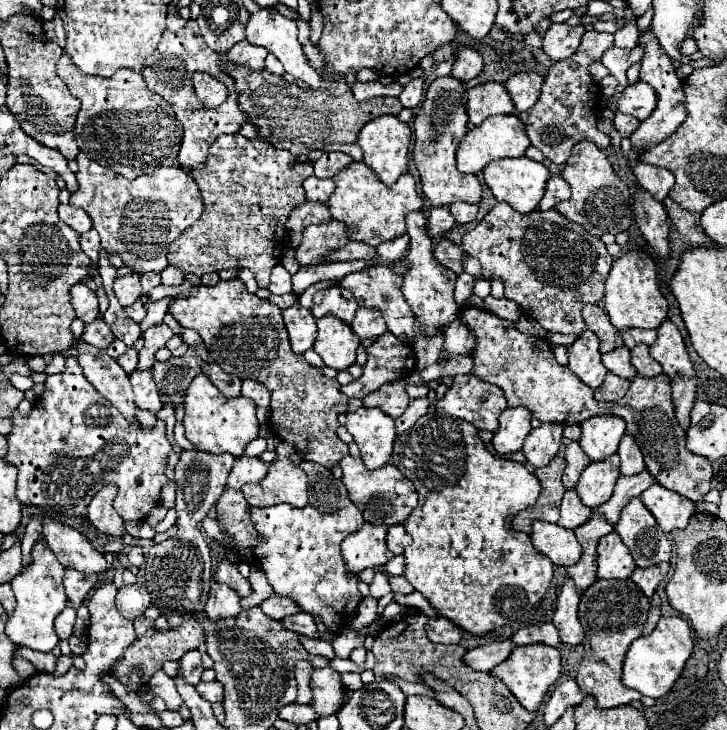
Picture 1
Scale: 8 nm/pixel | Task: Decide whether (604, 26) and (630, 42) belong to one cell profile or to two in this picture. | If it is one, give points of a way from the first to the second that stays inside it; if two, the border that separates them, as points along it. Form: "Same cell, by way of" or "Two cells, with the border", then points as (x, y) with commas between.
Two cells, with the border (614, 35), (618, 30), (620, 30), (620, 28), (624, 27), (624, 24), (627, 23), (622, 19)

